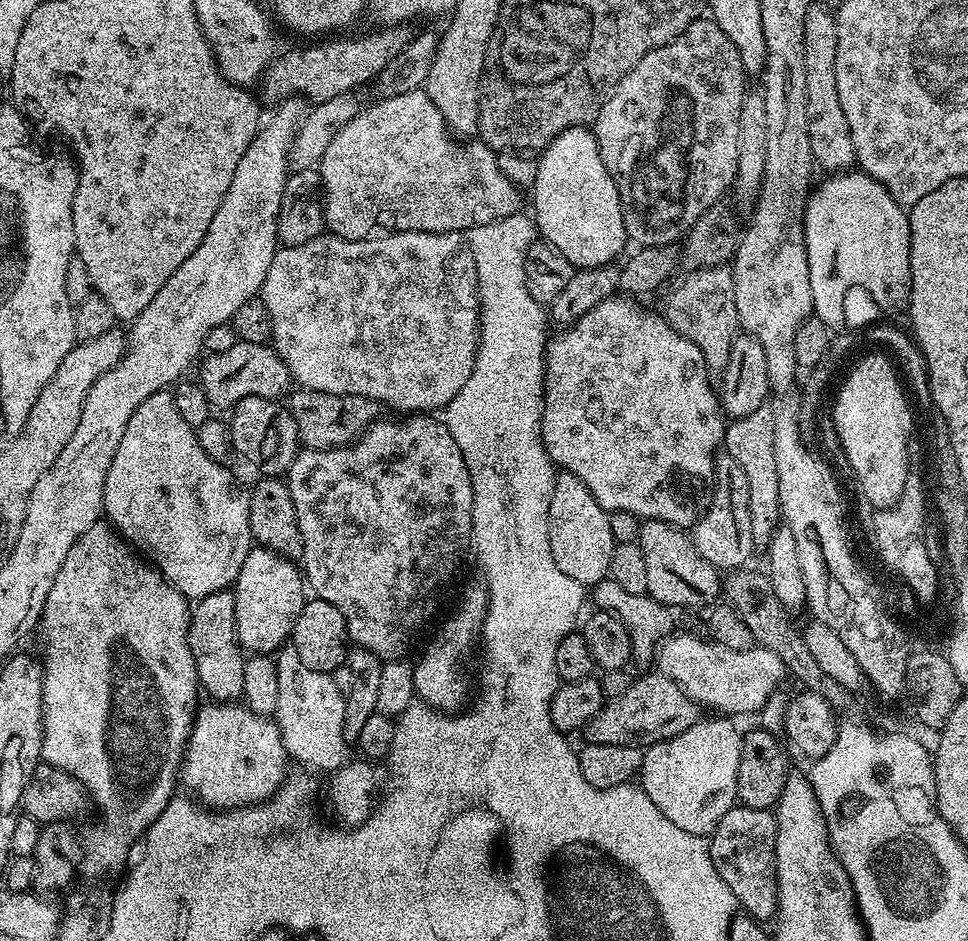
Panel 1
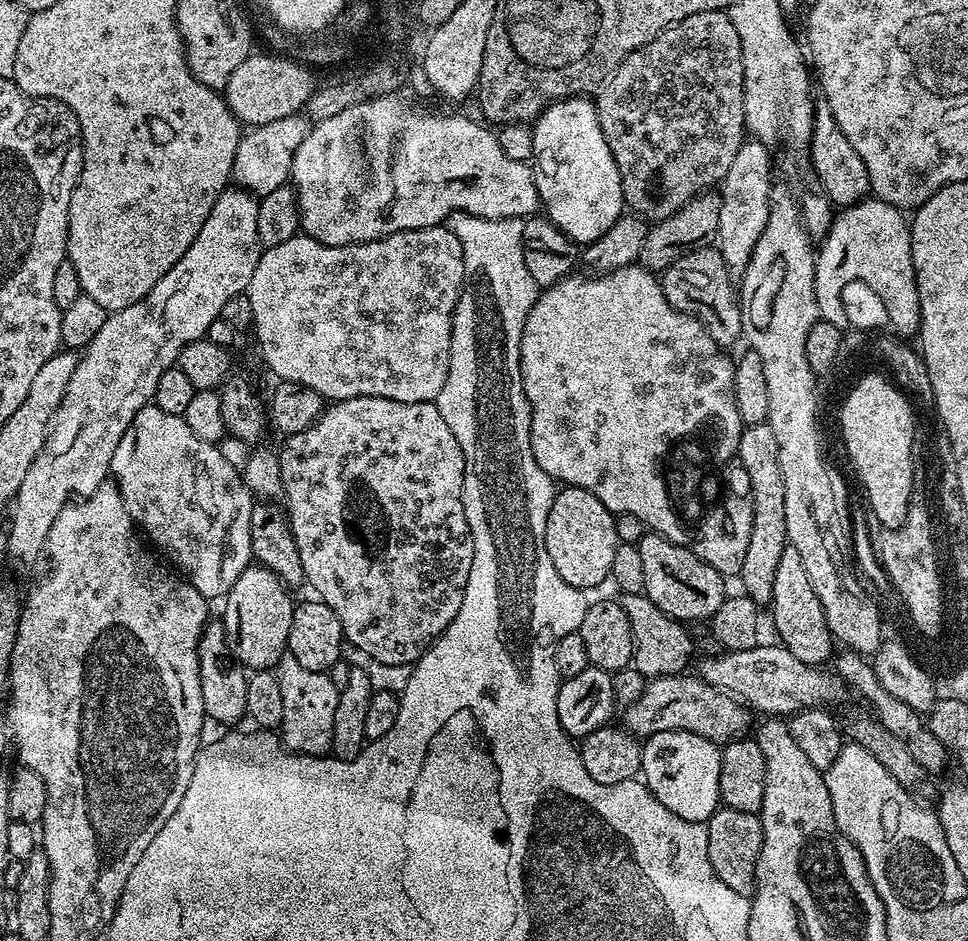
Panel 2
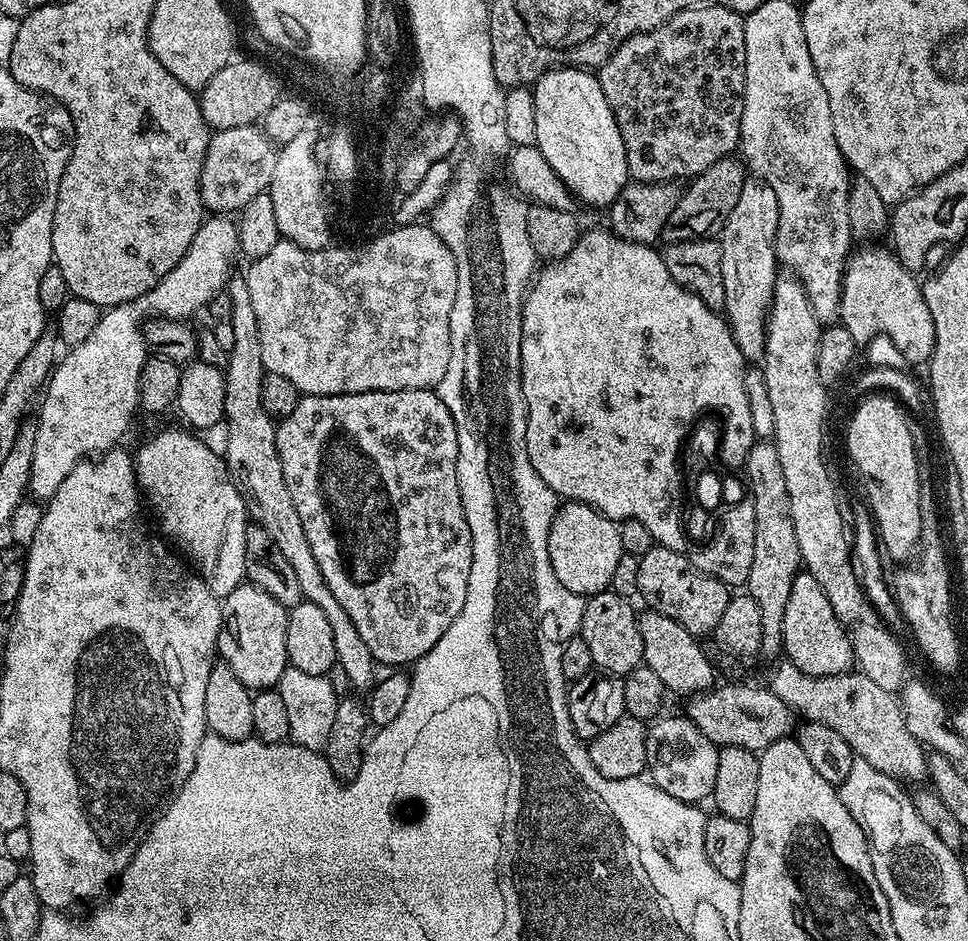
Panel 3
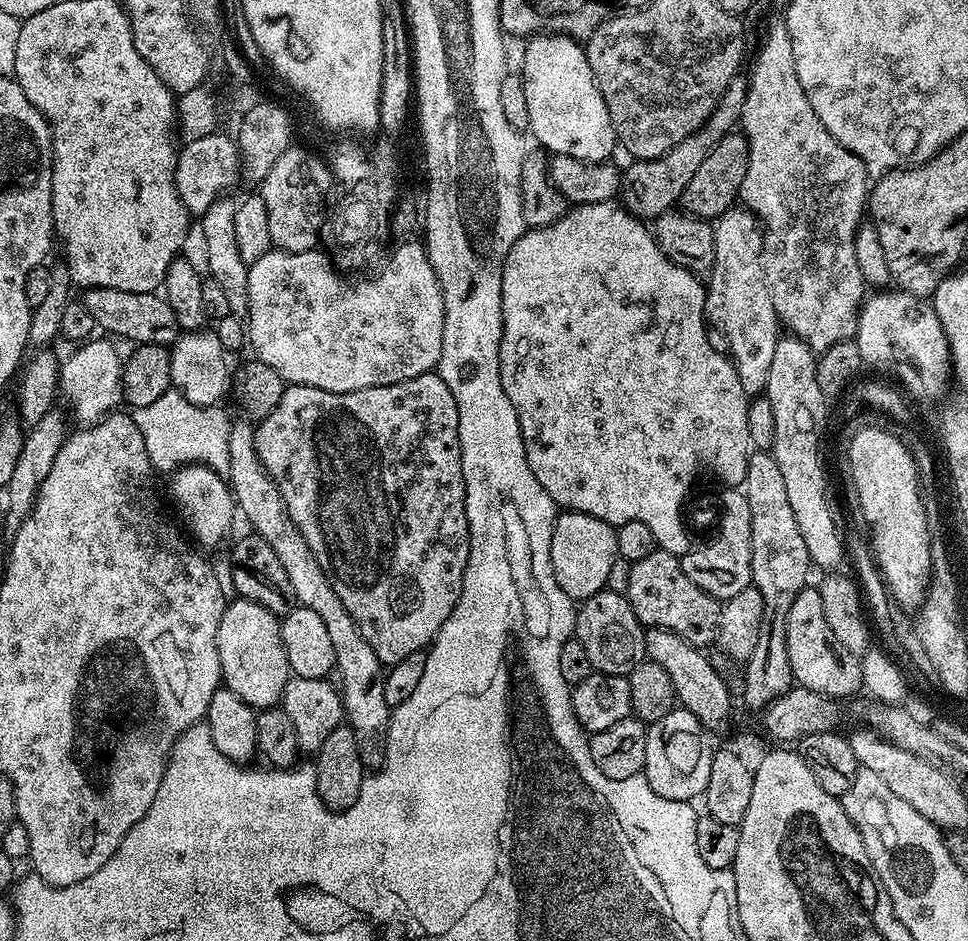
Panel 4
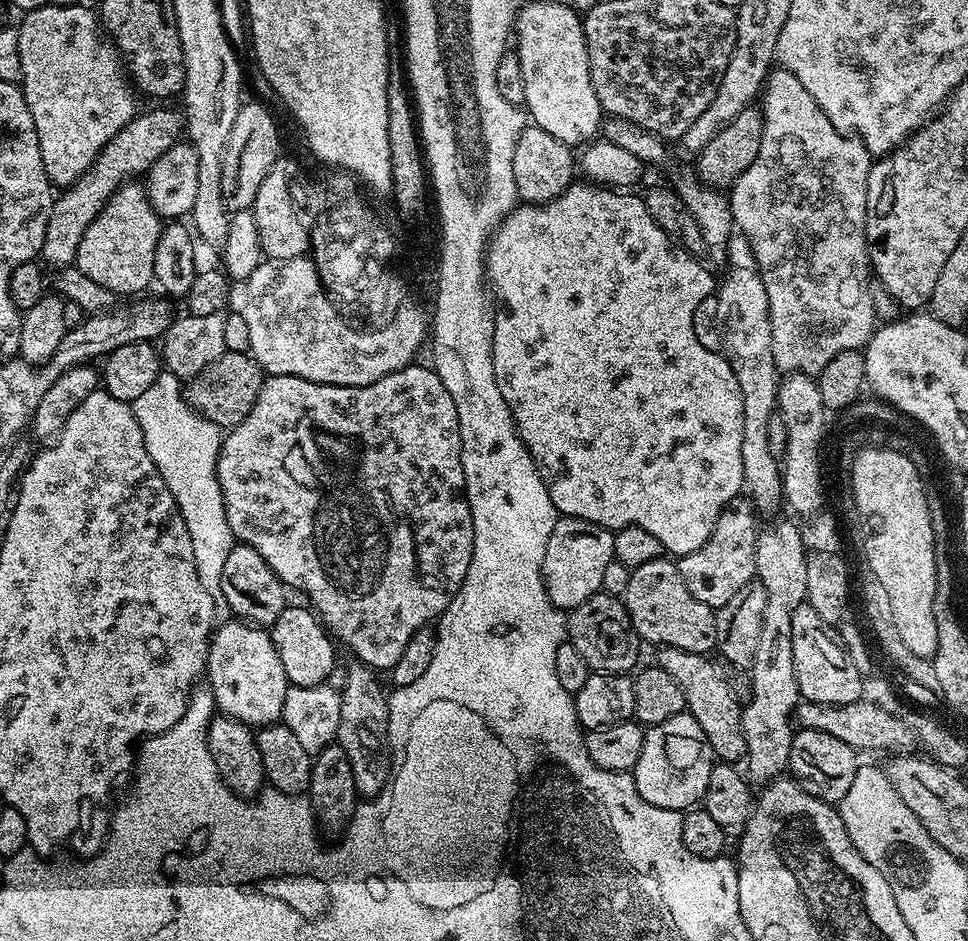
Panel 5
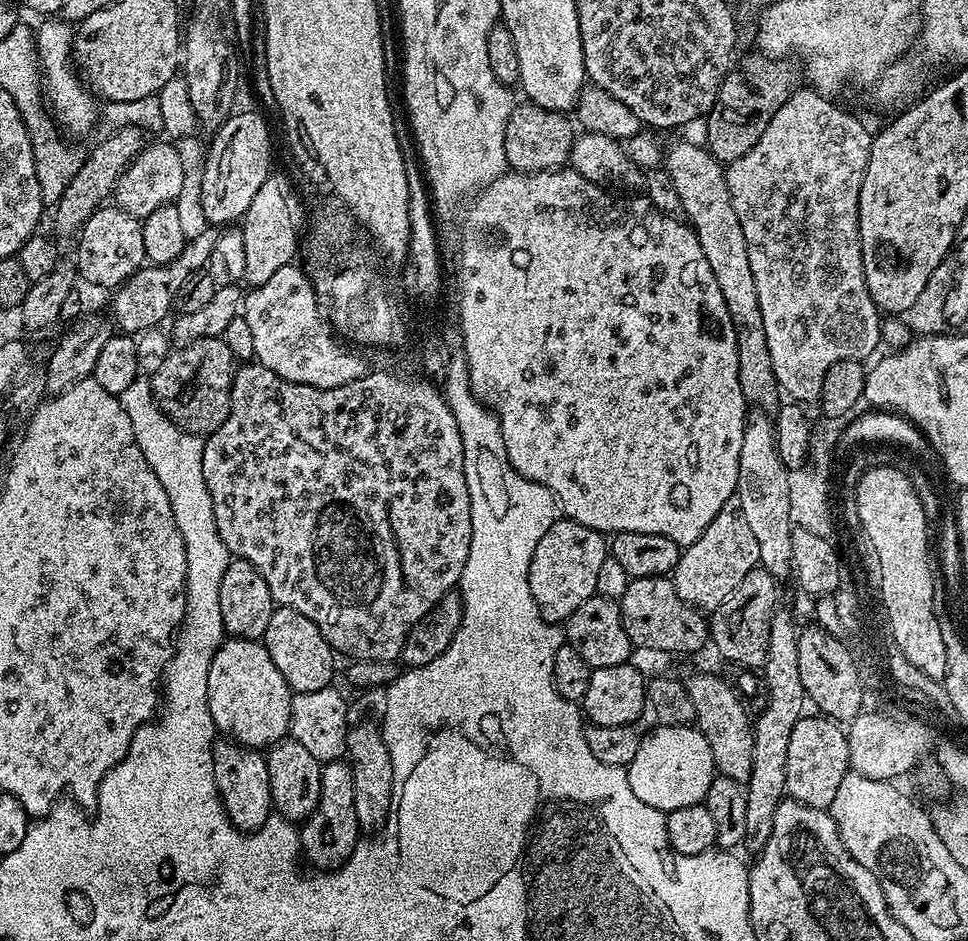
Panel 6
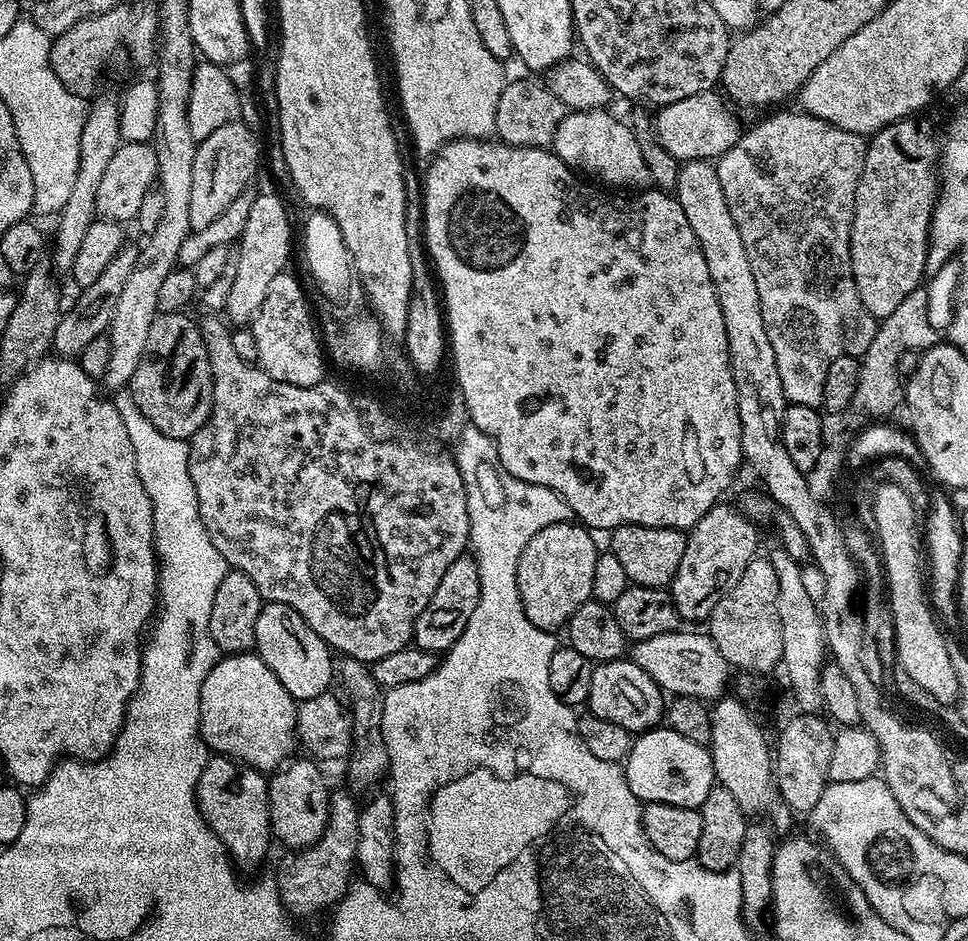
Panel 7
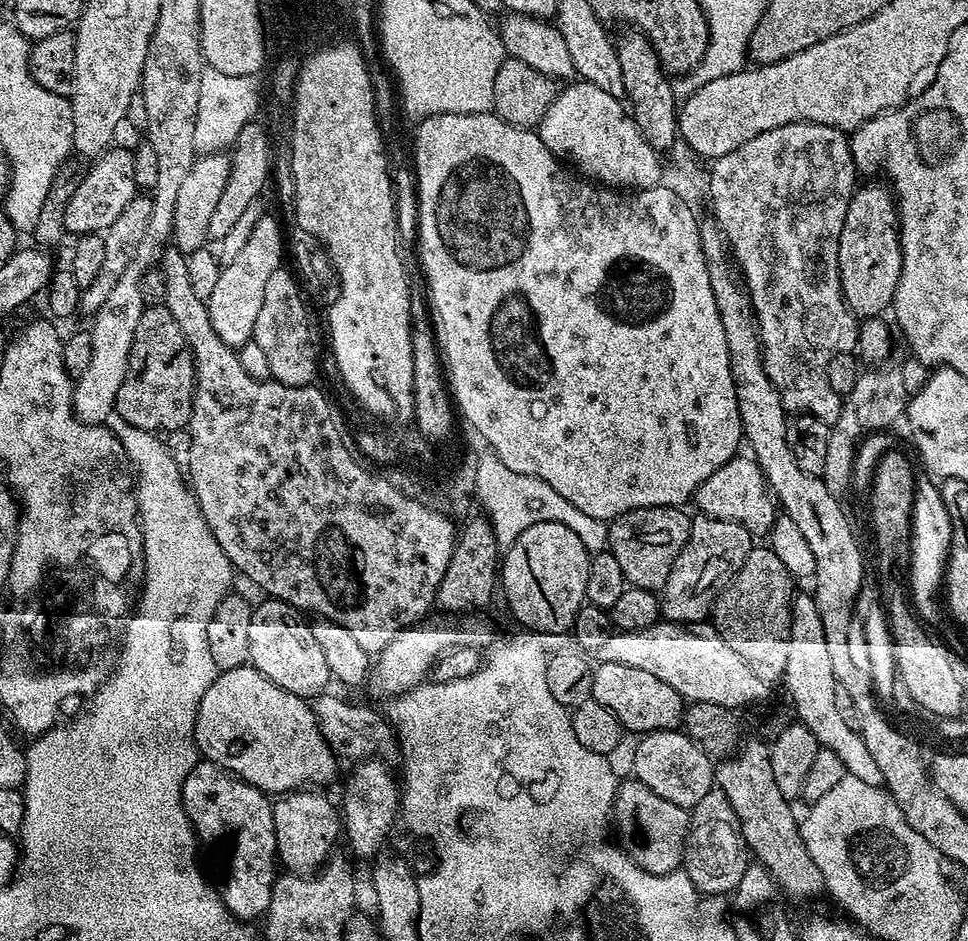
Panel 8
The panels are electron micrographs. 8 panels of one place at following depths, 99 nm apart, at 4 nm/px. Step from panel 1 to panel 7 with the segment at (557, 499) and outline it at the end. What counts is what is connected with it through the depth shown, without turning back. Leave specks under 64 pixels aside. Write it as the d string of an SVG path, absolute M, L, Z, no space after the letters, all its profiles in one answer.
M579 522L551 524L546 526L546 530L538 530L538 534L526 542L526 550L522 550L516 575L518 594L522 598L526 618L544 632L563 629L574 610L592 599L598 547L591 535L595 536Z

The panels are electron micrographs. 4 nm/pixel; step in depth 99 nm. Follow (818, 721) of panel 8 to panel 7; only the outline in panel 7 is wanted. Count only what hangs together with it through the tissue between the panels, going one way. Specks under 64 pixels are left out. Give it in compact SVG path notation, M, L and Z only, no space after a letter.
M776 546L770 553L774 570L778 574L778 618L782 622L782 668L788 671L788 684L800 703L799 711L816 714L824 707L820 693L820 671L826 663L824 643L824 617L820 615L818 601L810 598L802 583L801 565L790 555L788 549Z

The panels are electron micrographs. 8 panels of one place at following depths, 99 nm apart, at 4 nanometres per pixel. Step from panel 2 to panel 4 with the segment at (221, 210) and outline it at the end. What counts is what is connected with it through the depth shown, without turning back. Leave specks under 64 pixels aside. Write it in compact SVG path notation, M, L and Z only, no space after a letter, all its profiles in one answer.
M93 338L81 343L77 352L72 352L61 363L60 387L58 389L62 400L68 403L67 411L80 426L96 424L105 416L117 411L121 407L124 386L122 377L124 365L122 356L116 353L113 341L108 338Z

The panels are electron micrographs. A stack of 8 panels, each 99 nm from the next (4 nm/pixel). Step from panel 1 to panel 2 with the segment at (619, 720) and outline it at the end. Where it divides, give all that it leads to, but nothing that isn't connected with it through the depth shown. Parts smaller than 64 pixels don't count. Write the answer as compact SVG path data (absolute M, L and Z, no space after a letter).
M673 674L649 679L642 690L642 698L623 709L623 727L637 738L647 738L670 730L693 732L717 746L743 737L753 713L730 693L710 686L699 675L688 675Z

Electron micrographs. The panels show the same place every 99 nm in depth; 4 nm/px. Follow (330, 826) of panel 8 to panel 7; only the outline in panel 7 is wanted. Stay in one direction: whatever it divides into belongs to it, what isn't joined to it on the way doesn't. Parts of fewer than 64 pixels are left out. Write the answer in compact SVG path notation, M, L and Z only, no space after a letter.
M292 758L271 773L268 782L268 809L272 835L285 844L285 849L308 848L326 830L328 817L328 798L330 788L324 785L324 776L320 773L321 765L315 759L296 760Z

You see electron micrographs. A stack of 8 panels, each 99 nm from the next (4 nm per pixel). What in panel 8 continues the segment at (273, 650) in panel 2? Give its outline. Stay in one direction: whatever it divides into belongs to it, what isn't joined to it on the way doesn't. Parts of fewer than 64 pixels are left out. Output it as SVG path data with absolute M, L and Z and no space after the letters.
M245 666L220 672L214 678L210 690L202 694L202 702L196 711L196 746L203 759L225 768L231 776L246 781L265 794L287 794L309 786L324 786L336 772L338 757L324 741L322 730L318 730L312 704L305 697L290 694L282 686L274 686L266 674L257 668Z

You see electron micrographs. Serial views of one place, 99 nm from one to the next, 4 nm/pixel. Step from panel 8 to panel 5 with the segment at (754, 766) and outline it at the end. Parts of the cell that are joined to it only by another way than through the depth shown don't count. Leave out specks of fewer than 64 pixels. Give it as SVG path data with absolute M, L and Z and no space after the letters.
M661 647L656 656L655 663L678 686L682 686L682 694L686 710L696 719L698 726L706 734L712 747L713 757L724 762L740 762L745 759L746 738L742 730L742 705L736 701L734 694L730 694L730 686L726 686L726 678L722 678L719 667L708 661L707 655L699 656L690 650Z

